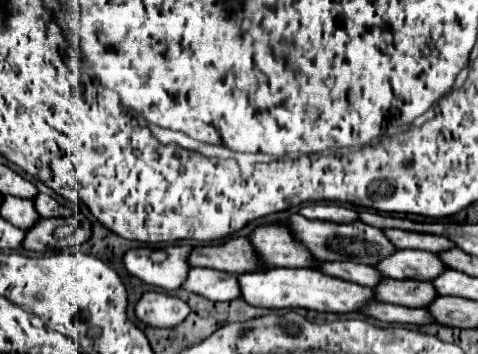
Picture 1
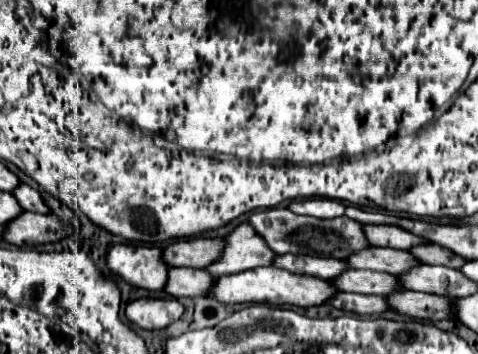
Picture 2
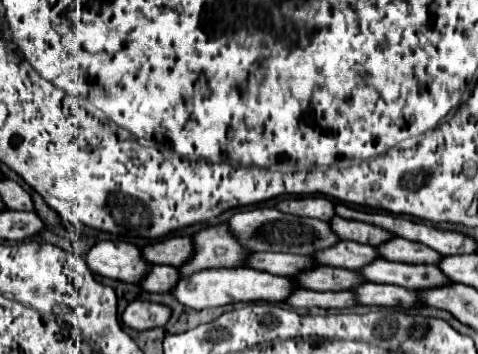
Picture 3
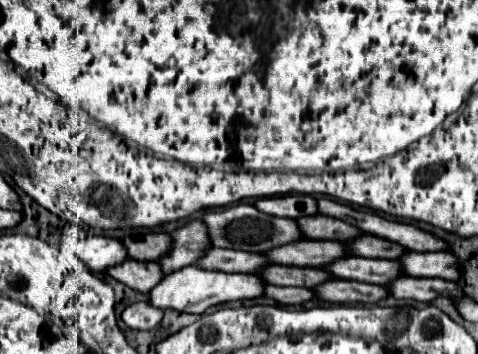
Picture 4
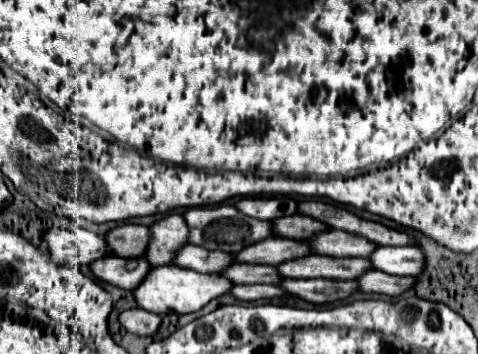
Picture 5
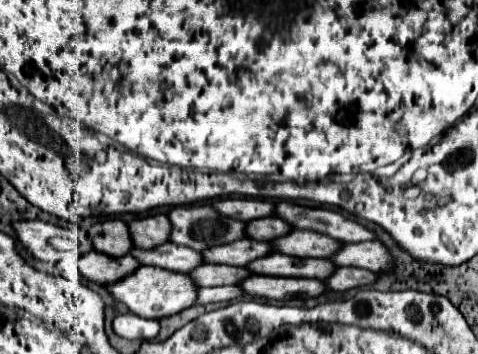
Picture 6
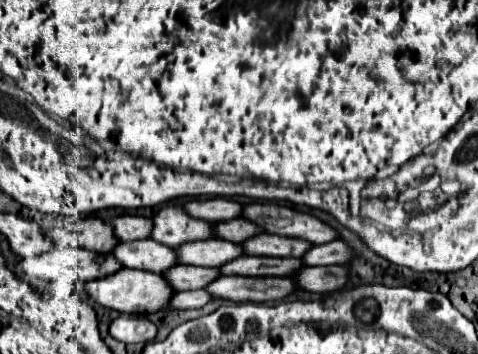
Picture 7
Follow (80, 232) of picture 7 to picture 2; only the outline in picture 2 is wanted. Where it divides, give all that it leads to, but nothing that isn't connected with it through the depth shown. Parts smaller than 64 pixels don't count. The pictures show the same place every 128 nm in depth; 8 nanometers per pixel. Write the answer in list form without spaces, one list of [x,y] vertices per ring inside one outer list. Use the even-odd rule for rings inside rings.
[[[194,238],[194,240],[178,240],[164,250],[164,262],[168,266],[194,266],[206,268],[216,262],[224,252],[222,238]]]

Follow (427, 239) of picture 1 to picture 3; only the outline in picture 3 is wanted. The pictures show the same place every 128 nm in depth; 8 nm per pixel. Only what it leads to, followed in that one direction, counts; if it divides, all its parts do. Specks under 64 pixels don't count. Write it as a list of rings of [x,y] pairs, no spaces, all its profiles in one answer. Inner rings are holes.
[[[340,216],[332,218],[332,228],[338,232],[338,236],[342,240],[354,240],[360,244],[370,244],[370,246],[380,246],[388,240],[394,238],[392,232],[372,226],[372,224],[364,224],[364,222],[354,222],[354,220],[344,220]]]

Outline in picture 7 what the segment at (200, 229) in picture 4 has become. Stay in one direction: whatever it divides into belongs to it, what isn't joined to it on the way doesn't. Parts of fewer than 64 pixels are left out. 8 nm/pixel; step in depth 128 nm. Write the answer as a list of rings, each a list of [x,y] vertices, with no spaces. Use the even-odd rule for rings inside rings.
[[[118,216],[112,220],[114,232],[122,242],[132,242],[132,240],[144,240],[150,238],[152,234],[152,218],[144,218],[144,216]]]

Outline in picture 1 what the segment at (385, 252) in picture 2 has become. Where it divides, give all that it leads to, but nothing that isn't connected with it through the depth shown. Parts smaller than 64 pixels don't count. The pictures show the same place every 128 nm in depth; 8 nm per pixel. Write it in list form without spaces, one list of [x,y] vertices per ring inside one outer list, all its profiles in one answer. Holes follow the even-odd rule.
[[[398,250],[376,266],[384,276],[396,280],[434,280],[448,266],[438,254],[424,250]]]

